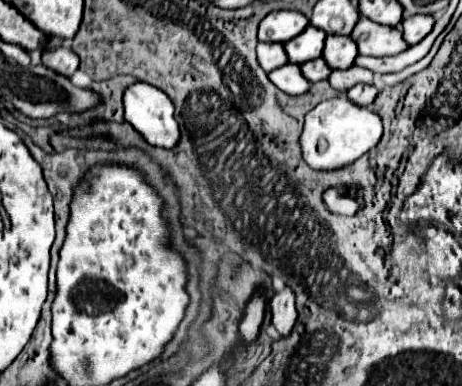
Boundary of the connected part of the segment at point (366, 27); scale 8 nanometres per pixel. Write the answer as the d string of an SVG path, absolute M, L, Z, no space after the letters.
M366 17L358 21L350 35L358 43L360 55L374 55L374 57L384 57L384 55L398 55L406 51L410 45L406 43L402 35L402 27L386 27L380 23L374 23Z

